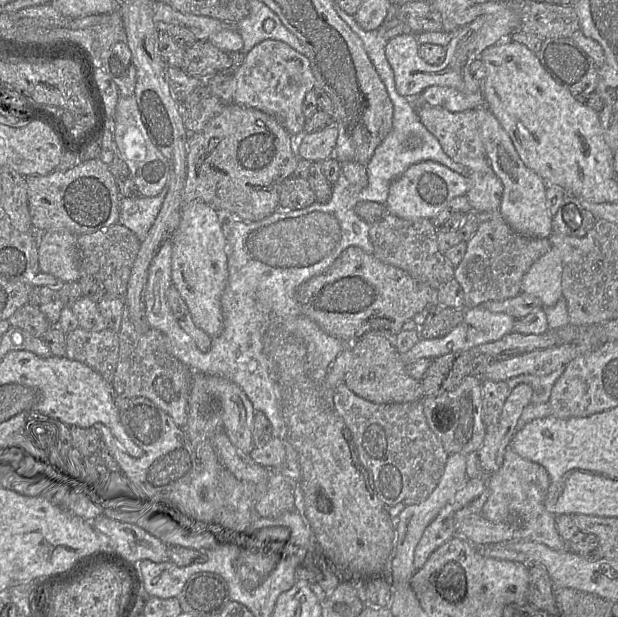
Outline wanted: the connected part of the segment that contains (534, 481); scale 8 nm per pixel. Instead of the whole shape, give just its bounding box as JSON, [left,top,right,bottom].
[466,446,569,551]

